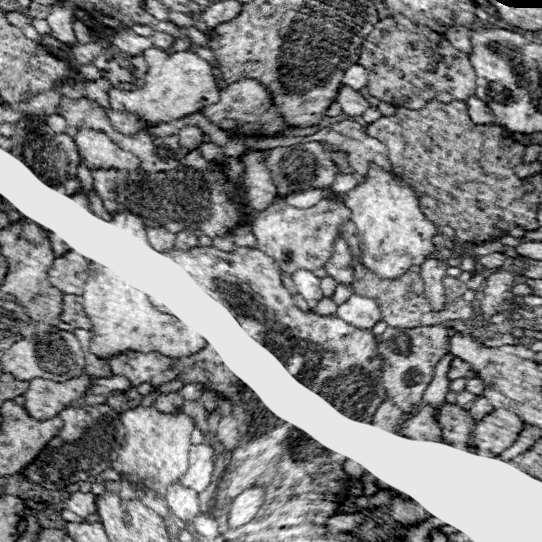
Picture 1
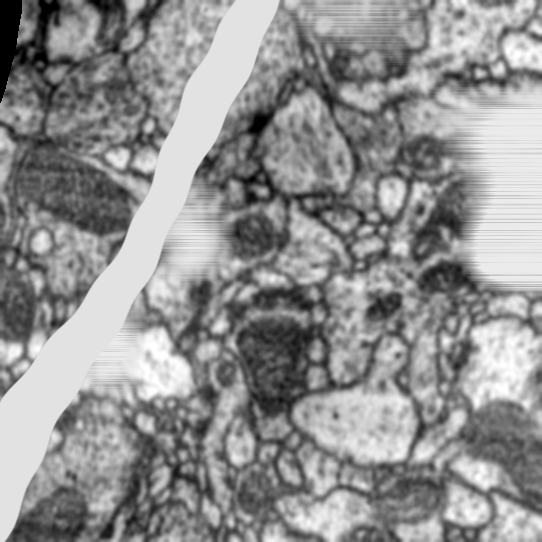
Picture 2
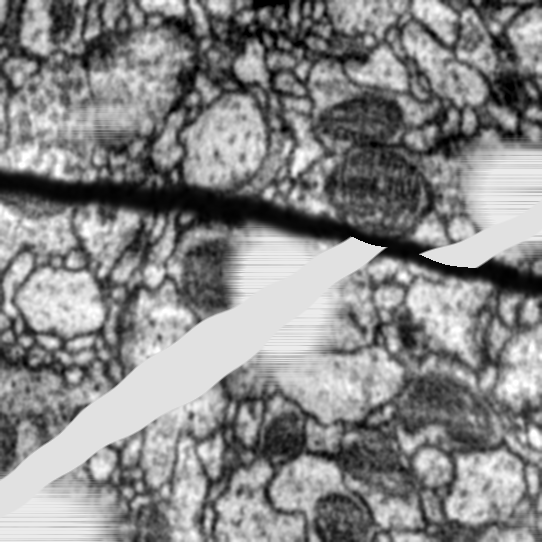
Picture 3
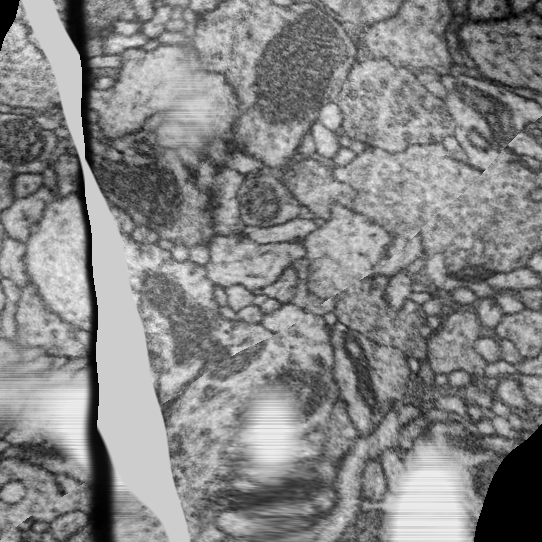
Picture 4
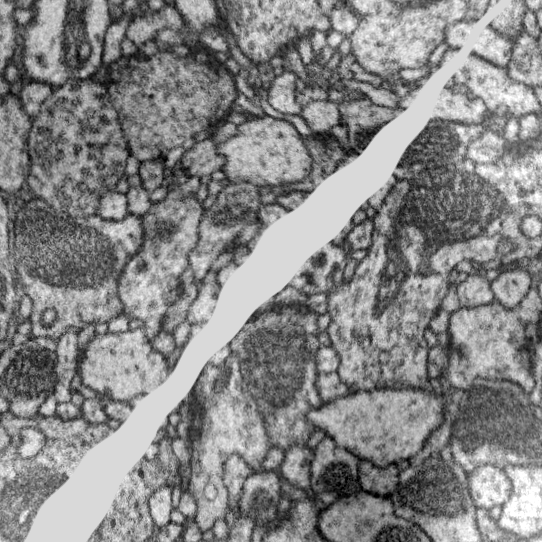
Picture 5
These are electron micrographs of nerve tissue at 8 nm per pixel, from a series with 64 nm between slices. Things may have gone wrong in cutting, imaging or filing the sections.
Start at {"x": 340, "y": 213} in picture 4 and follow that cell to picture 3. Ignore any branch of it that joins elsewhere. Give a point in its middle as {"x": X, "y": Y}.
{"x": 229, "y": 141}

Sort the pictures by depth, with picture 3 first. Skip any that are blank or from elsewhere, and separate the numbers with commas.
3, 5, 2, 1, 4

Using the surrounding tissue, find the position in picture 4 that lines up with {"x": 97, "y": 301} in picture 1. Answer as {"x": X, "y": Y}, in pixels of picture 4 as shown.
{"x": 38, "y": 254}

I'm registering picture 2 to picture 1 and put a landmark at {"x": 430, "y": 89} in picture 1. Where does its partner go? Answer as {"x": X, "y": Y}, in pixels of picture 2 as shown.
{"x": 115, "y": 95}

